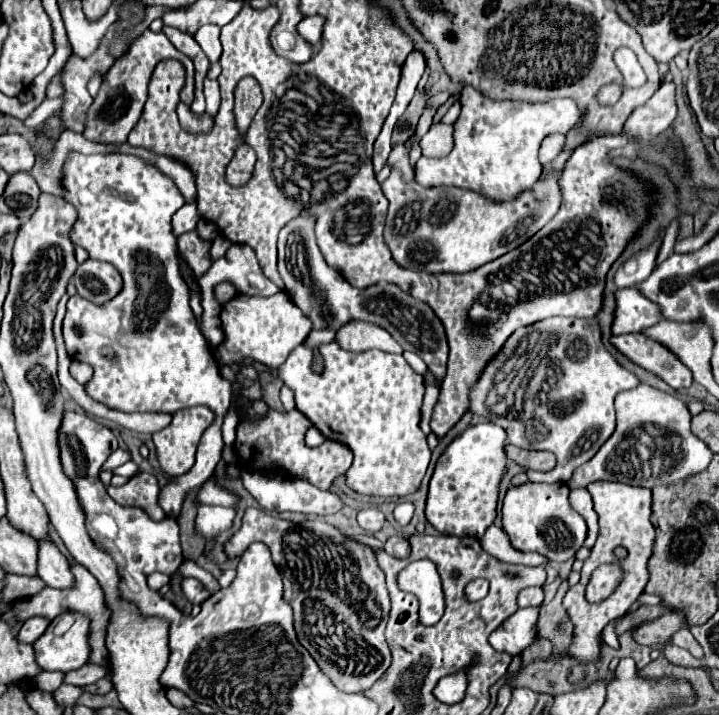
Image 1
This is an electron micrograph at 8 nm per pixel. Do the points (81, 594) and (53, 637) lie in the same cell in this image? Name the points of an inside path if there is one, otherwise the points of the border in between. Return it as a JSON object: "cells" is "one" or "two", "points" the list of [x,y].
{"cells":"two","points":[[49,622],[69,612],[81,613],[87,617],[87,620],[89,620],[88,643],[90,646],[90,656],[87,664]]}

